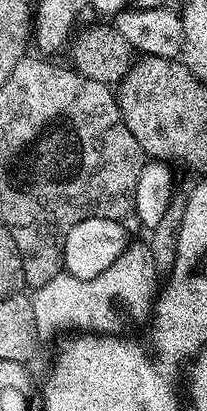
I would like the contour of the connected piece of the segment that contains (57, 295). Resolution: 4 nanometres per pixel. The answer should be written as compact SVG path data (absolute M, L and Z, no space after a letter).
M130 242L115 261L93 280L81 280L64 271L47 283L36 286L30 294L40 340L61 332L64 327L75 331L118 334L129 320L150 312L155 299L159 270L146 242Z

